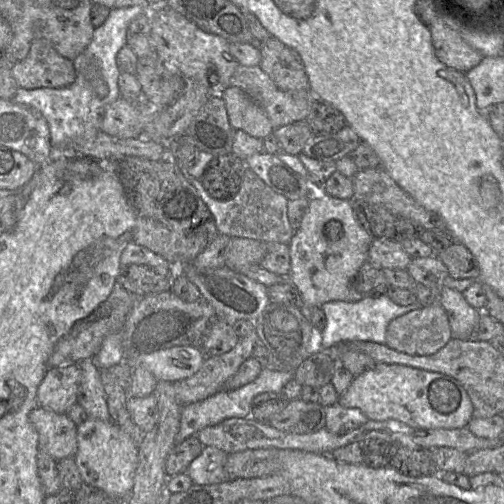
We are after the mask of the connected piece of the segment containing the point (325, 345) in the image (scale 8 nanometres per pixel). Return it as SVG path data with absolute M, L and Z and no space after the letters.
M384 294L379 297L364 296L357 302L328 301L321 307L326 315L326 325L321 332L317 332L318 343L322 350L327 350L338 344L358 341L385 344L387 326L393 319L425 306L418 300L414 304L401 306Z

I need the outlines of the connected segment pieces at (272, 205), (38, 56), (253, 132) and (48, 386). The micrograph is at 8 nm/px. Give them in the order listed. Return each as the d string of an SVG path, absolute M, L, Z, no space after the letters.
M244 166L239 192L230 201L219 201L212 198L204 189L201 180L189 176L187 169L180 170L212 213L219 233L262 242L290 244L294 231L288 219L288 199L274 192L249 167Z
M35 37L28 55L11 64L10 71L18 87L25 89L63 88L76 79L76 70L71 60L61 56L44 39Z
M236 86L221 93L225 102L230 124L235 130L242 130L250 136L264 139L274 133L274 127L265 110Z
M77 363L49 368L37 390L38 406L66 414L77 402L80 381Z

